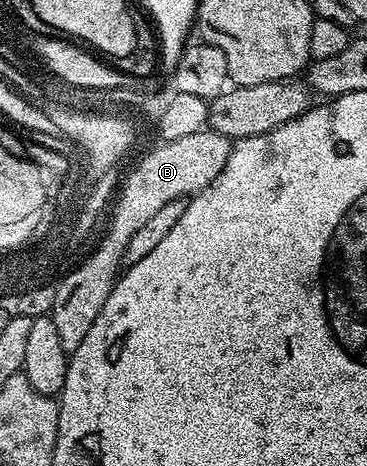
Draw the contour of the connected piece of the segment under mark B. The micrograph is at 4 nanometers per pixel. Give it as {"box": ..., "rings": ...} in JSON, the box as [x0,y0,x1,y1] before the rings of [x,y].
{"box":[49,128,232,351],"rings":[[[204,128],[193,132],[193,136],[181,136],[181,140],[169,140],[168,143],[152,145],[147,155],[132,168],[122,179],[117,190],[117,197],[110,207],[111,223],[106,223],[99,239],[100,252],[83,266],[74,277],[63,283],[57,300],[53,300],[49,316],[57,328],[57,336],[61,336],[61,348],[73,351],[81,340],[85,340],[89,328],[93,328],[93,320],[105,308],[105,300],[109,300],[107,290],[111,277],[119,277],[124,265],[123,257],[129,240],[133,240],[137,228],[142,228],[147,221],[165,204],[173,204],[190,199],[200,194],[225,168],[225,160],[231,155],[232,139],[219,135],[217,131]]]}

